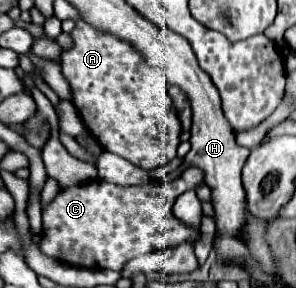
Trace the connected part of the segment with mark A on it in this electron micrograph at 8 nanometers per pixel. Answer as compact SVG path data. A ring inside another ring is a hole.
M85 20L77 22L71 38L73 48L63 50L61 68L73 90L73 106L89 134L105 152L117 154L139 168L155 170L169 164L181 144L181 120L163 76L145 64L135 46L97 30Z

